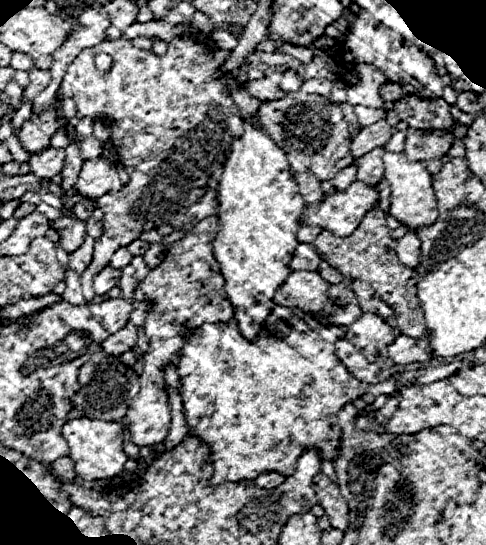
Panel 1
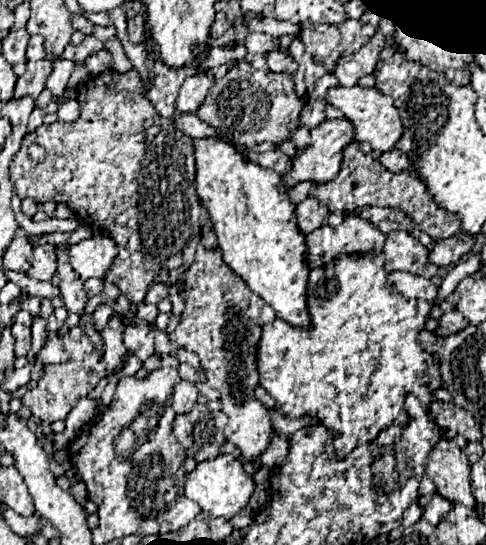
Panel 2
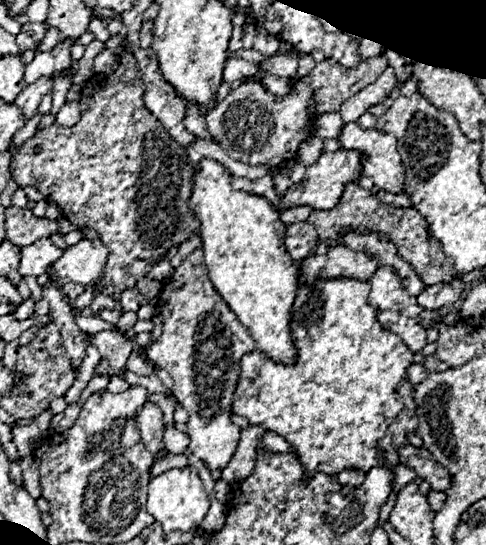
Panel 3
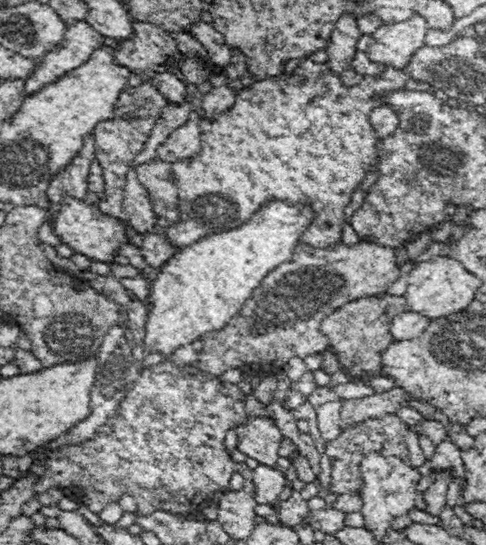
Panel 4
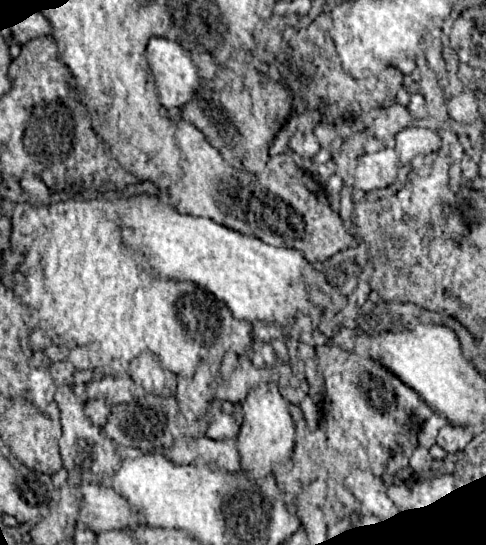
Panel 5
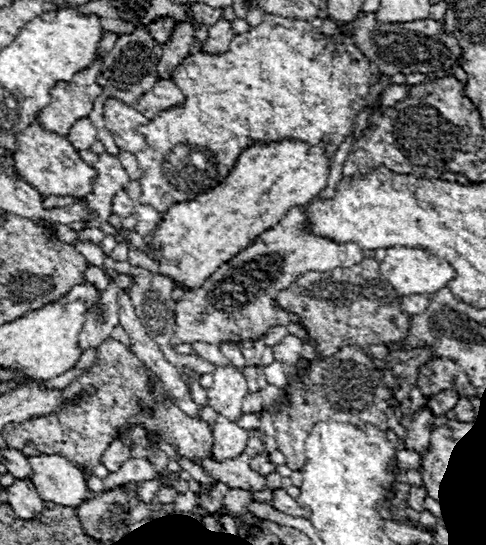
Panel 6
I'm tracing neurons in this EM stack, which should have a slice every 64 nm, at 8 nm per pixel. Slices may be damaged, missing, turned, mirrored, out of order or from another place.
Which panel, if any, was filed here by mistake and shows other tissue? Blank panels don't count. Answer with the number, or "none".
none

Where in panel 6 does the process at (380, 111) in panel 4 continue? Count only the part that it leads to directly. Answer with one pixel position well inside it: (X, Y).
(394, 94)

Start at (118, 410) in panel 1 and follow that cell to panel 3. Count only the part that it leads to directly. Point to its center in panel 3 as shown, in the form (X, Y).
(175, 442)

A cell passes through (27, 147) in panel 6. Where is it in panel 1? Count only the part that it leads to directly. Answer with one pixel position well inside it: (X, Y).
(339, 213)

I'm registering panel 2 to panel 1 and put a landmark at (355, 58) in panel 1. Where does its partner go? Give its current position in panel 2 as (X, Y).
(251, 22)

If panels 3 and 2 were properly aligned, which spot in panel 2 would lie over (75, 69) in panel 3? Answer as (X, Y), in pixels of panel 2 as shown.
(67, 68)

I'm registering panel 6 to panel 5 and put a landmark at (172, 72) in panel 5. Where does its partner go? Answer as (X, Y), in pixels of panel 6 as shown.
(415, 272)

